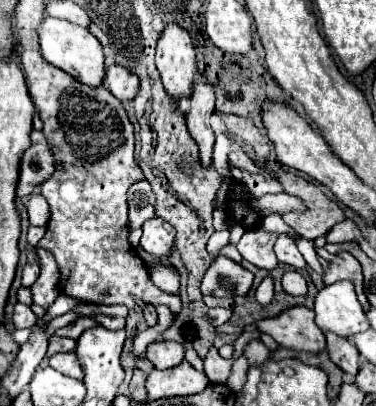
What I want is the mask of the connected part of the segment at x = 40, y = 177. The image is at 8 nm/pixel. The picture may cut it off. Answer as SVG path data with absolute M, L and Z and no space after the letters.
M40 130L32 132L32 146L26 150L20 162L20 182L18 182L18 198L32 194L36 186L48 180L54 174L54 150L48 144L46 136Z

